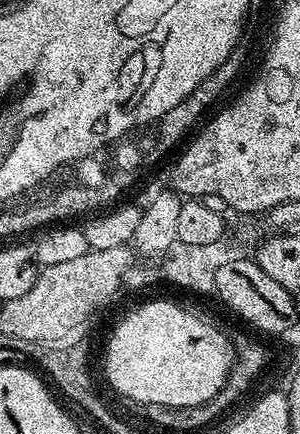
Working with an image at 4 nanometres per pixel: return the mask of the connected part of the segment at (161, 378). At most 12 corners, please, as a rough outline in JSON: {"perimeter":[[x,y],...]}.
{"perimeter":[[171,300],[111,332],[107,380],[140,406],[197,406],[233,348]]}

